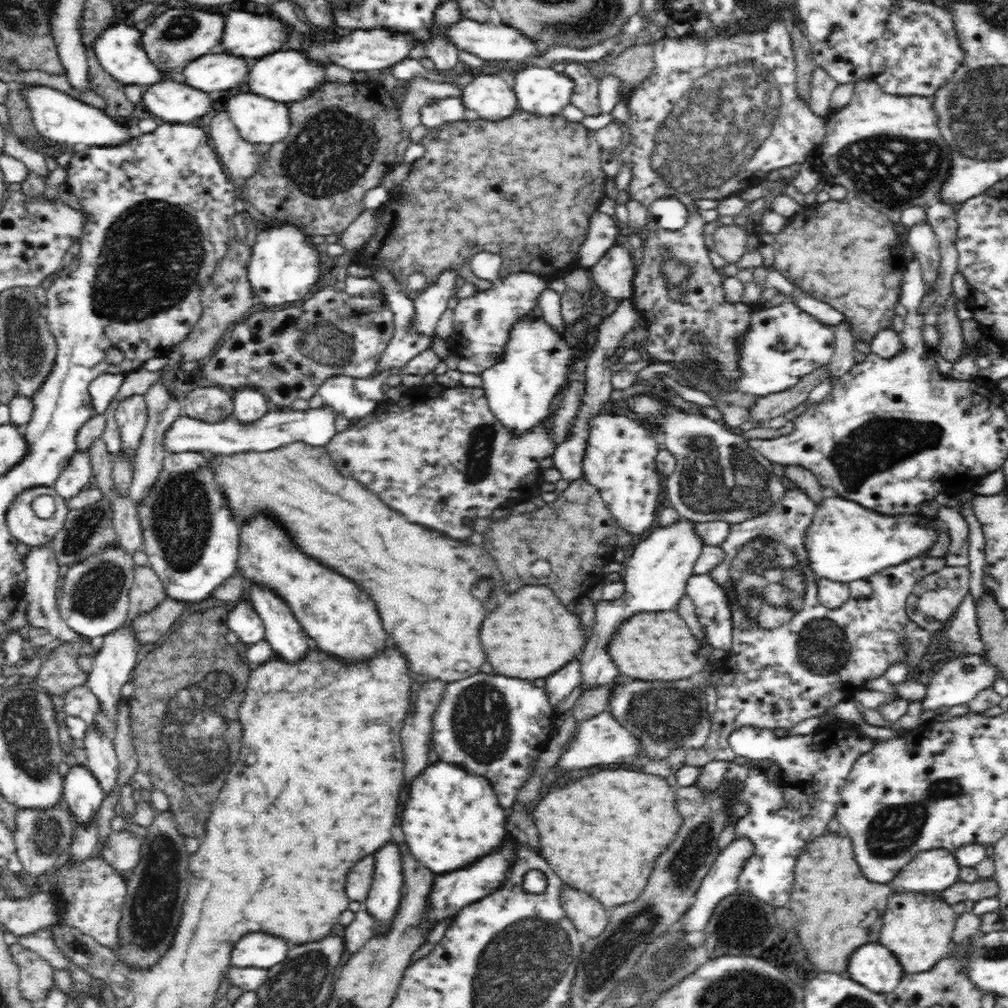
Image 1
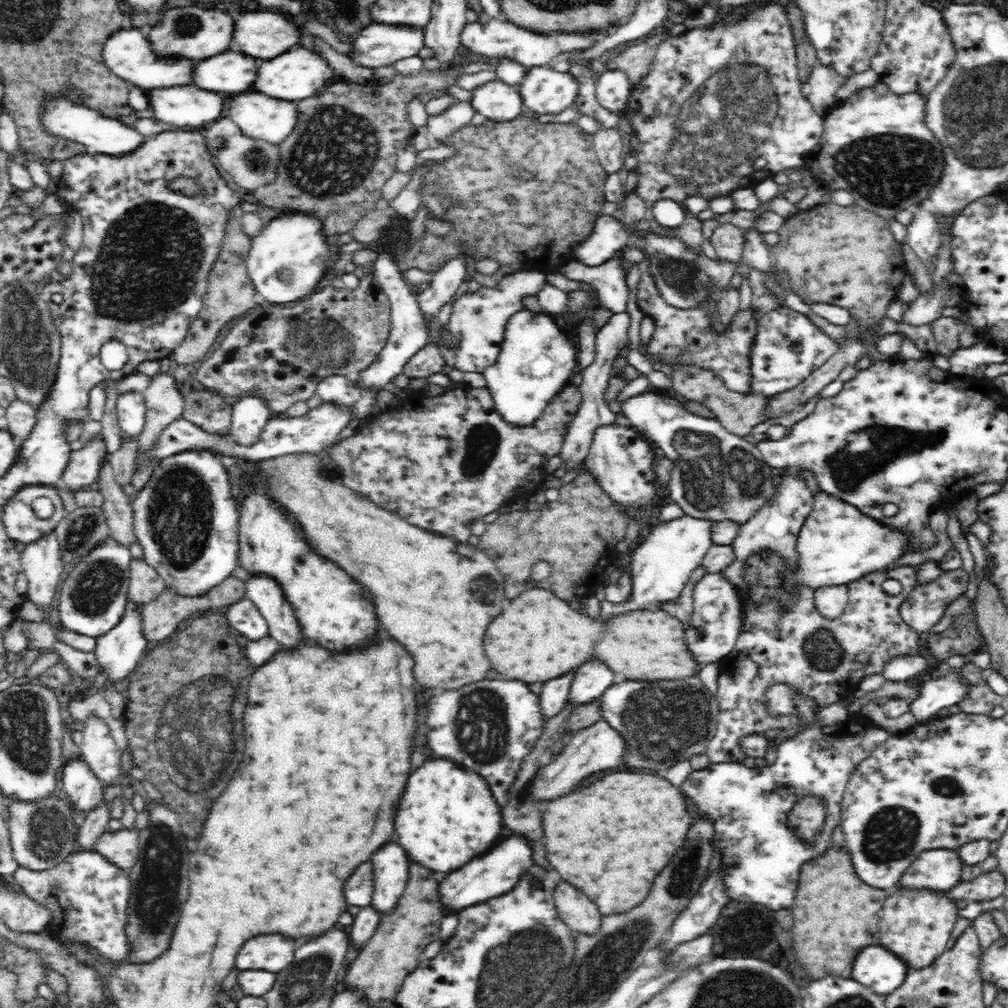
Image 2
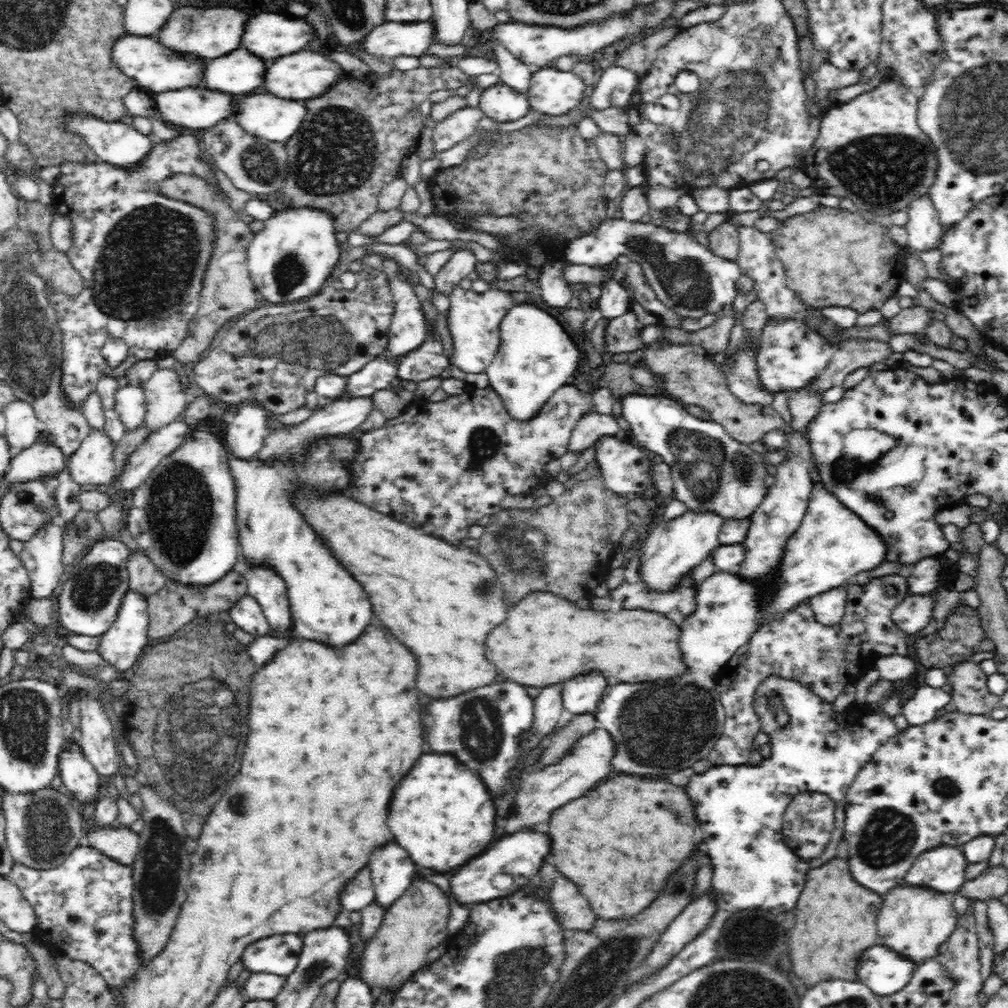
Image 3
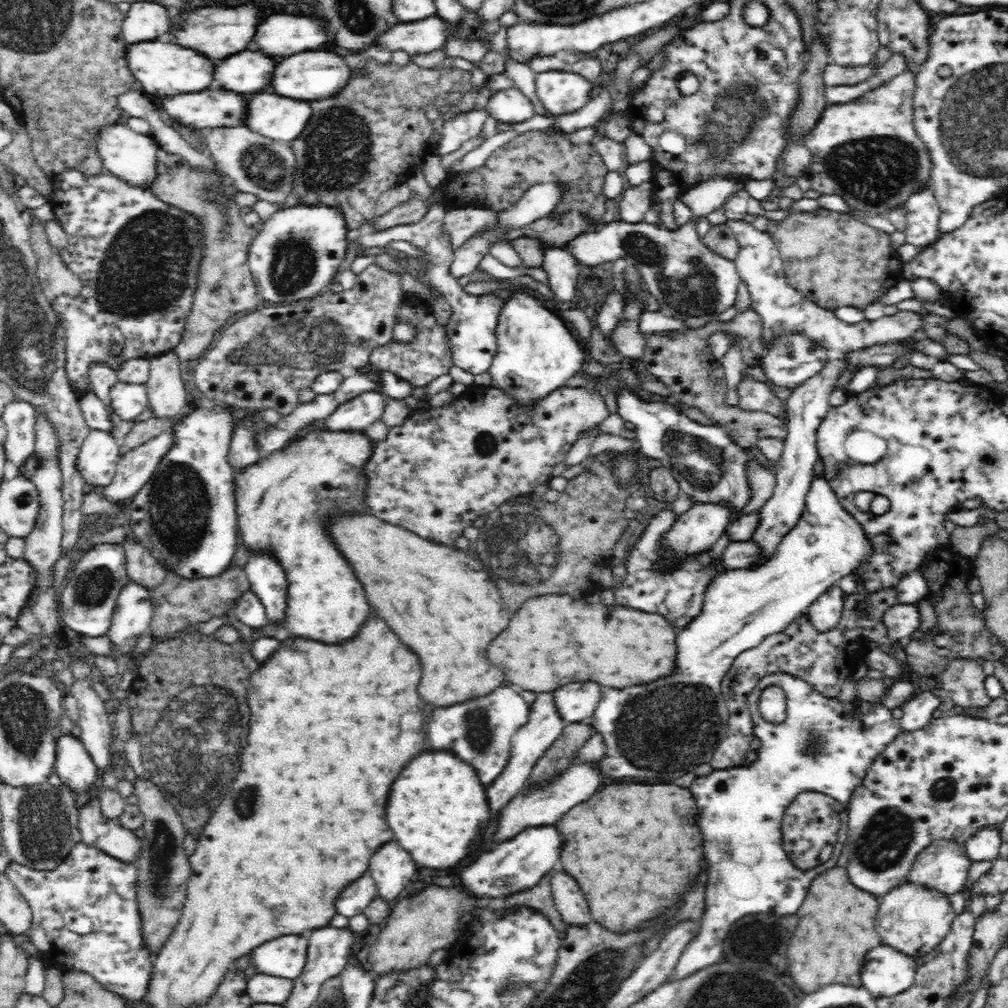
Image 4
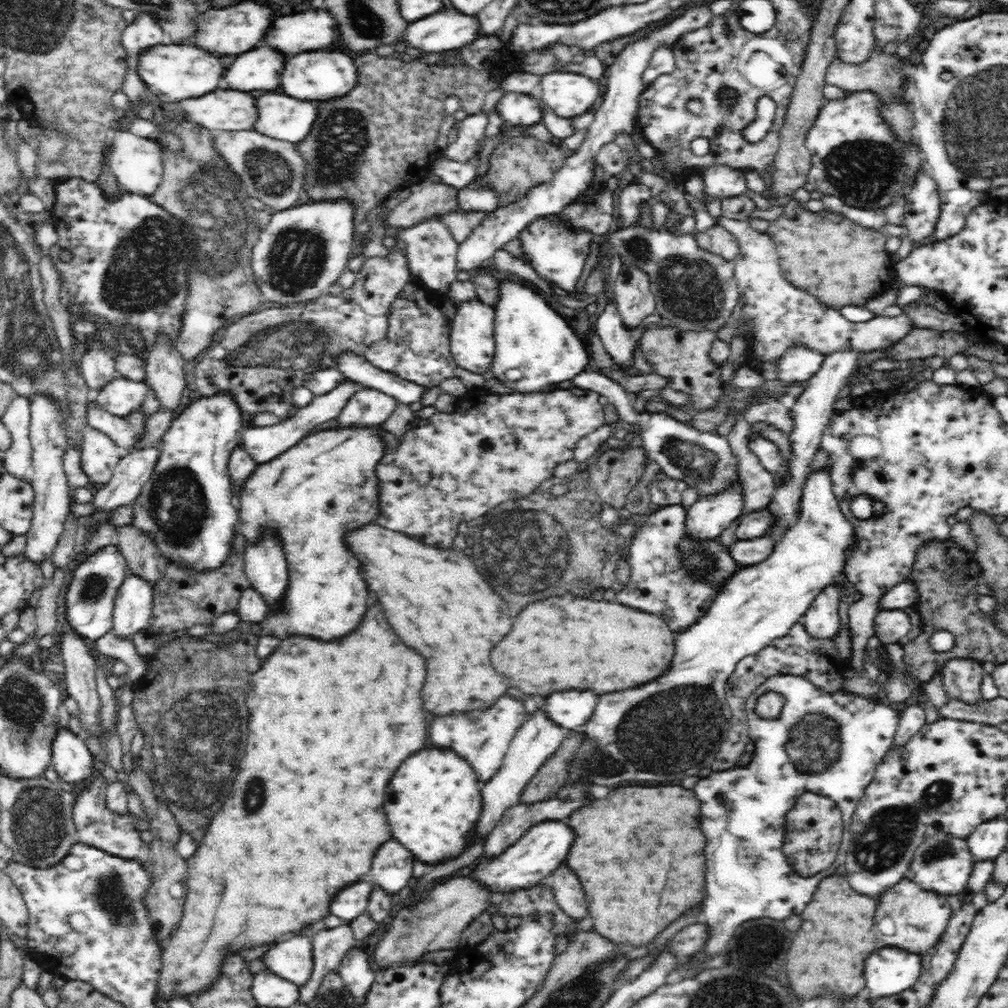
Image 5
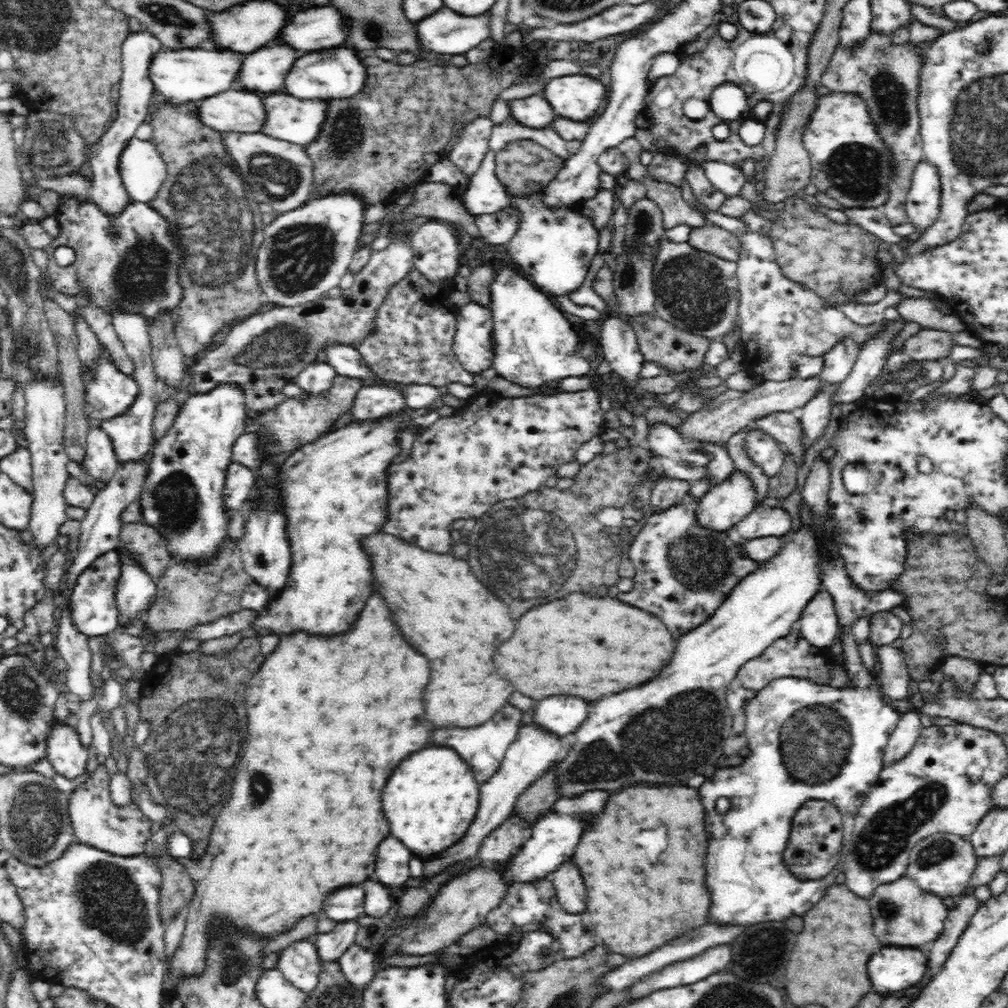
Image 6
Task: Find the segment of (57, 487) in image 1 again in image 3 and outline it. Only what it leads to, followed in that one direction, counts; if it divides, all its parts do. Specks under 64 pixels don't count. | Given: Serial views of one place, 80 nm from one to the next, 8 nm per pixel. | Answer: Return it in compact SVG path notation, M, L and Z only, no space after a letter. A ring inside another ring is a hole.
M102 430L91 431L80 446L67 456L65 468L70 479L83 489L113 479L114 447Z

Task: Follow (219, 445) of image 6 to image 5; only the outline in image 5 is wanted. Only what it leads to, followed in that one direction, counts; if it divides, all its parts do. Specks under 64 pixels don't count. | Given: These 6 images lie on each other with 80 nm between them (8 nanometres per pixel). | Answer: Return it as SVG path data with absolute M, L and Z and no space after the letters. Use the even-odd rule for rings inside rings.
M216 395L215 397L190 396L181 412L176 414L167 433L163 436L162 450L159 461L156 463L152 476L146 481L138 496L130 504L132 507L132 522L130 525L140 531L144 535L148 535L154 543L154 549L158 549L160 556L166 558L169 564L176 565L188 573L211 573L225 565L228 557L234 552L232 544L234 544L234 534L236 534L239 515L236 506L232 504L235 495L235 485L232 475L229 471L229 454L236 444L236 432L242 428L243 418L242 410L236 406L236 403L228 397L228 395Z

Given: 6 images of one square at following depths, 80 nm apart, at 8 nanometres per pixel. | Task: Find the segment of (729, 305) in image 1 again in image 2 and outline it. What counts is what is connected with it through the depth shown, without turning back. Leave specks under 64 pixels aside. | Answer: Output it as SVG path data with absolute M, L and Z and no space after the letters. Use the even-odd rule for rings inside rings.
M768 3L758 13L752 13L752 18L730 15L715 25L661 38L650 72L631 89L624 109L634 131L629 153L636 159L633 192L646 203L645 219L652 236L678 240L687 252L693 251L698 248L700 230L694 230L692 236L692 230L672 230L658 224L650 210L656 200L673 198L682 203L688 196L701 196L709 201L730 195L737 188L754 189L779 171L802 168L809 162L822 141L825 123L807 100L796 66L790 21L776 3ZM666 99L672 103L670 110L660 108L660 102ZM645 254L640 266L640 280L637 286L637 304L645 316L652 318L654 332L642 349L650 358L673 365L692 365L710 370L722 378L726 388L736 392L749 392L748 384L748 348L752 342L753 332L756 330L756 319L752 311L736 310L730 320L718 330L715 318L717 317L716 302L722 292L713 278L704 282L706 298L696 306L678 308L668 304L661 296L655 276L650 270L652 255Z

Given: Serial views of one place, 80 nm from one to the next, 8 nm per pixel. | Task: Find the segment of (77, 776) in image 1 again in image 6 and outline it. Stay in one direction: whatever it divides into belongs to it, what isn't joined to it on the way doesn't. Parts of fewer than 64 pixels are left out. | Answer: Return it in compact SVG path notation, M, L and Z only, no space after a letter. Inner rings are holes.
M58 721L53 724L47 739L47 760L57 774L74 779L89 769L87 749L74 728Z

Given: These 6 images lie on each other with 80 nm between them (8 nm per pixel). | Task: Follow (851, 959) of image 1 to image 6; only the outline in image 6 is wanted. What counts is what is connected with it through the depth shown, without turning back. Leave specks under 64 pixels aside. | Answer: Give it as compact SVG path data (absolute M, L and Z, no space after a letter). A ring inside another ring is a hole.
M882 948L868 962L868 974L880 996L899 993L918 984L929 968L921 948Z

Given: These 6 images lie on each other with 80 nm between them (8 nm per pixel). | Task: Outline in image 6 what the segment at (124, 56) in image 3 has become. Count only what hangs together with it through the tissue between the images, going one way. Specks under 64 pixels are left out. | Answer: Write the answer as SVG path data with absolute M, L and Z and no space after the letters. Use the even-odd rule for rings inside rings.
M162 47L149 60L148 78L154 90L160 92L167 103L198 103L212 95L235 88L233 78L240 67L240 58L240 54L216 48L180 47L172 50L170 47Z

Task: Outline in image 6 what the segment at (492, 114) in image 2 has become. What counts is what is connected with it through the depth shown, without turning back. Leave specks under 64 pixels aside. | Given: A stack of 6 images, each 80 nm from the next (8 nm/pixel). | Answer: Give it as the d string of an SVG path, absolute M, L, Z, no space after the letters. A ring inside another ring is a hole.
M531 95L523 100L512 100L508 102L510 117L520 122L520 125L529 128L547 128L559 118L553 113L552 107L540 95Z

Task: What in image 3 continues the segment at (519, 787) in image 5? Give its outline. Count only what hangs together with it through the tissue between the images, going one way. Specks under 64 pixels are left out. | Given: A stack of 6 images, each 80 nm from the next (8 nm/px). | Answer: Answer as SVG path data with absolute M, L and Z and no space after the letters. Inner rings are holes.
M564 682L550 684L546 688L539 688L539 693L535 697L536 728L535 735L529 740L531 748L536 747L542 738L549 738L549 733L554 729L562 712Z

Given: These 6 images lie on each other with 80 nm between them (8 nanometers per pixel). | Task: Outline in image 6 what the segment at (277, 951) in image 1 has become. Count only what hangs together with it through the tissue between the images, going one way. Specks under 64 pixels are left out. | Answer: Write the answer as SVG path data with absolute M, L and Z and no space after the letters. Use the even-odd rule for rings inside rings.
M302 939L291 943L278 953L280 956L276 969L282 972L286 980L302 992L314 991L322 974L316 945Z

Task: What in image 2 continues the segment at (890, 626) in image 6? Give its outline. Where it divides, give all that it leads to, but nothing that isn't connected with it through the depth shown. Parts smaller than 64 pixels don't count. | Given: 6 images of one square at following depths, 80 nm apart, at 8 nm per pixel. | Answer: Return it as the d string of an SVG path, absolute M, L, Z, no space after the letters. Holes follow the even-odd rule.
M964 568L943 570L936 579L919 582L902 604L900 613L918 632L932 630L946 614L946 608L970 588L970 574Z

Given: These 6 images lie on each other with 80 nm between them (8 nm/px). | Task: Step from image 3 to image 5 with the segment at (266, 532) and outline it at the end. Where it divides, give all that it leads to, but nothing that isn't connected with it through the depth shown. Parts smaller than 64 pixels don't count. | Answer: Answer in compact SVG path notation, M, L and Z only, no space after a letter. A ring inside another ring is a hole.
M378 427L374 430L314 430L282 454L276 454L266 462L257 462L252 472L235 484L235 494L240 506L237 530L250 545L255 545L266 537L274 537L280 543L280 549L284 550L290 574L290 586L284 596L282 610L276 616L269 616L264 623L251 625L249 631L252 635L257 638L284 638L288 634L298 634L330 642L352 634L360 626L368 610L368 592L356 560L352 558L352 554L348 554L348 550L344 550L342 532L346 528L370 522L376 516L376 477L372 470L382 456L382 448L385 448L379 433Z

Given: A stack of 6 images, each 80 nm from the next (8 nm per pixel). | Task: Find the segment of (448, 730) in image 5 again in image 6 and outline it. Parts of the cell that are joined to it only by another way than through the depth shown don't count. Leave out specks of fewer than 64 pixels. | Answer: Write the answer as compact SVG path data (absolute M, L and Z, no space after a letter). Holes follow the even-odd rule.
M508 704L504 708L504 718L498 720L496 724L490 720L488 724L482 724L482 726L476 726L476 728L446 728L446 730L434 730L432 738L434 738L436 744L454 748L464 758L464 762L468 762L470 766L474 766L472 772L476 774L476 780L481 784L498 772L508 747L516 740L518 731L521 728L523 713L520 709Z

